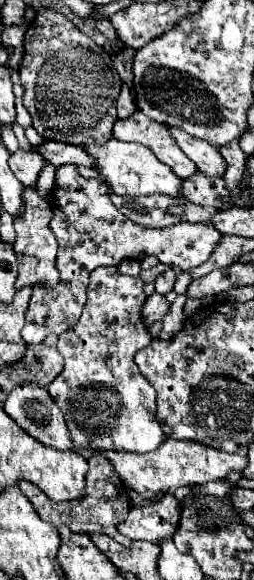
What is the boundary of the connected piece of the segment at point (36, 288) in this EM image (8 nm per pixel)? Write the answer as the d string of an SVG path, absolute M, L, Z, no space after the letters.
M61 165L57 169L49 201L53 211L51 231L59 243L59 283L55 287L45 287L43 283L33 285L33 295L25 313L25 327L21 331L25 343L43 343L47 335L61 335L79 321L87 301L87 277L97 267L119 265L121 259L145 259L147 255L155 255L169 267L189 271L205 263L211 249L215 249L221 239L221 233L209 223L177 223L163 229L133 223L111 203L107 185L99 179L81 177L75 165Z

